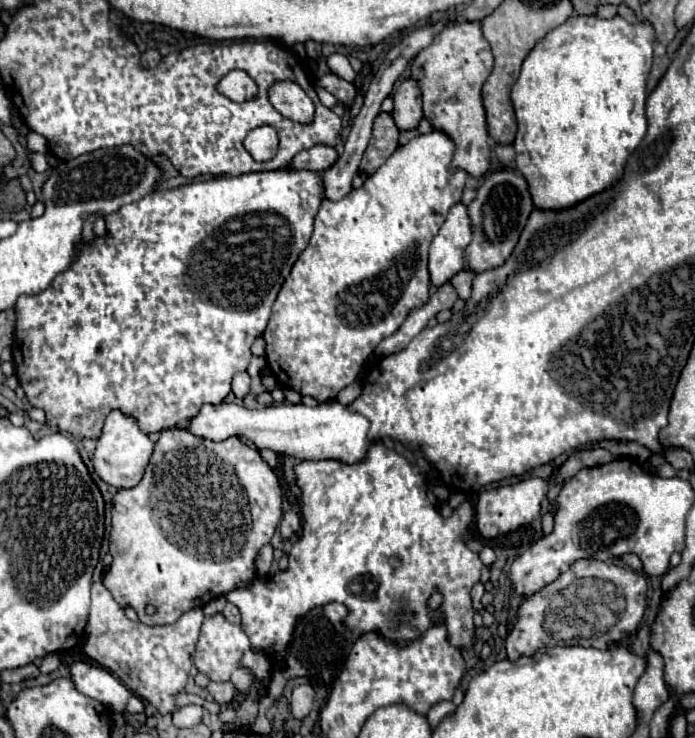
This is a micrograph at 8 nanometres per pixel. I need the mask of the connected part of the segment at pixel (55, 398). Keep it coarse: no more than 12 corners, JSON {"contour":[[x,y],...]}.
{"contour":[[221,175],[105,215],[15,305],[49,427],[219,405],[323,201]]}

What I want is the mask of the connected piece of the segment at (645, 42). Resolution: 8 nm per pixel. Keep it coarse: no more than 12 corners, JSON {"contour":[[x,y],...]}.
{"contour":[[573,15],[513,85],[535,209],[623,177],[653,27]]}

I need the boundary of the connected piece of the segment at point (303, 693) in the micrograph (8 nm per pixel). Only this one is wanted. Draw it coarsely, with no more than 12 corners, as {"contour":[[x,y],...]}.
{"contour":[[313,687],[293,689],[291,711],[295,719],[305,719],[313,705]]}

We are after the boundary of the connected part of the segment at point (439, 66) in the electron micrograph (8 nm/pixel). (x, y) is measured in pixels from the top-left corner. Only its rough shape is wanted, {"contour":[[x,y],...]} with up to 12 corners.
{"contour":[[481,23],[449,25],[411,61],[449,169],[489,171]]}

